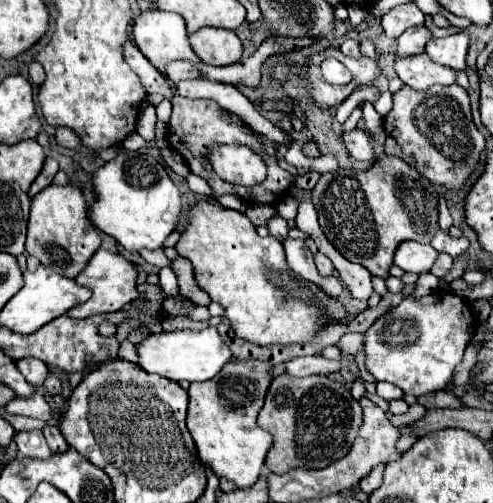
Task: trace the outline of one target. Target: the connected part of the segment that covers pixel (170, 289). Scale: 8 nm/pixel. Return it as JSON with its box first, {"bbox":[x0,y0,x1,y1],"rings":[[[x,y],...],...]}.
{"bbox":[159,266,178,297],"rings":[[[169,266],[163,267],[159,271],[159,285],[162,291],[170,297],[178,297],[178,282],[176,276]]]}

